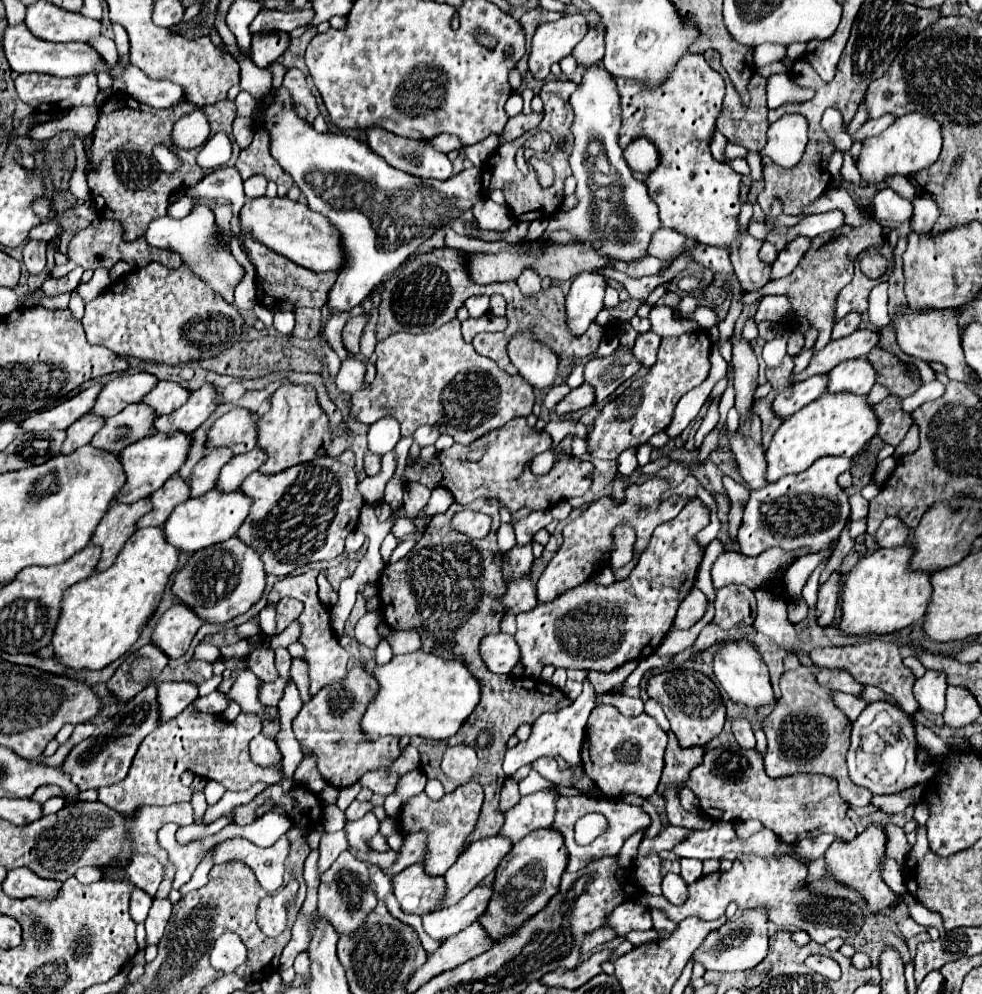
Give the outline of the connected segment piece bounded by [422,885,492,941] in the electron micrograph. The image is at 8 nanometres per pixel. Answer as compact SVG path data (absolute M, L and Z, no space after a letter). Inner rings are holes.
M476 887L472 893L464 897L464 901L458 901L456 905L440 911L426 913L422 917L424 931L434 941L446 941L448 937L460 933L468 925L472 925L486 909L488 901L492 897L492 887Z

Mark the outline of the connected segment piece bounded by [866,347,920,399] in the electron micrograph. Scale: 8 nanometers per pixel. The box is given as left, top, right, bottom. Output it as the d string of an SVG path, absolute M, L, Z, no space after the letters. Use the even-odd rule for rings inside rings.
M876 347L866 355L866 359L876 369L876 383L886 387L890 395L904 399L920 387L920 381L912 381L912 377L904 369L904 363L892 353Z

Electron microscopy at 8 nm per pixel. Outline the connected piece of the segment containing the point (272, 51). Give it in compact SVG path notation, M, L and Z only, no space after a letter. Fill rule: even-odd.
M254 33L252 35L252 47L250 47L250 59L258 67L272 65L288 47L290 39L286 33Z

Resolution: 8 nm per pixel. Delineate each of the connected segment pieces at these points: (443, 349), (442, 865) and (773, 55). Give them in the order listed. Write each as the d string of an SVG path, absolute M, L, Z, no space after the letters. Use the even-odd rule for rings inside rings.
M458 319L448 321L440 329L434 329L432 333L418 333L418 335L404 331L394 333L384 341L378 341L376 355L378 355L376 379L364 391L354 393L348 399L350 417L354 421L372 425L380 417L392 415L398 419L402 427L402 437L410 437L420 425L436 425L436 403L440 403L442 405L442 417L438 417L440 433L452 435L456 443L470 445L480 435L506 425L510 419L526 417L532 413L534 407L532 385L524 381L524 377L508 375L506 371L498 369L498 365L492 359L478 355L474 347L462 339Z
M472 779L460 785L458 789L454 789L452 793L446 793L440 801L430 801L426 793L420 793L404 803L404 809L400 809L400 817L398 817L398 829L402 835L416 833L416 831L426 833L426 855L422 859L426 875L438 877L452 867L460 849L464 847L466 837L472 833L472 827L476 825L482 799L484 799L482 785Z
M760 45L754 49L753 61L756 67L762 67L762 65L768 65L768 63L774 63L774 61L780 61L786 53L786 47L780 47L780 45Z

